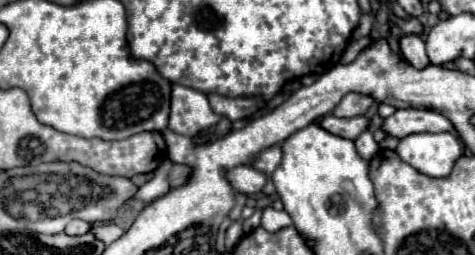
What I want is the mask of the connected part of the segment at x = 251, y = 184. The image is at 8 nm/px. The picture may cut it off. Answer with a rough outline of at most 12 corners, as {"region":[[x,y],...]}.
{"region":[[250,165],[224,171],[228,183],[246,195],[260,193],[266,175]]}

